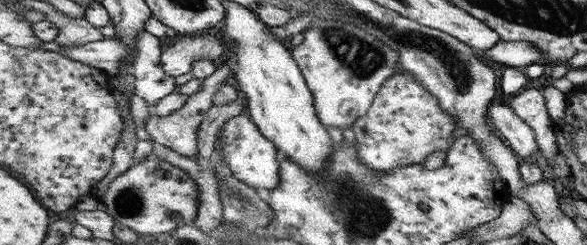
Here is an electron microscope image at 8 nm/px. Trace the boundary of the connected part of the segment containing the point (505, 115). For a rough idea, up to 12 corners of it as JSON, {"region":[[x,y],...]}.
{"region":[[511,107],[489,108],[491,128],[529,160],[536,135]]}

